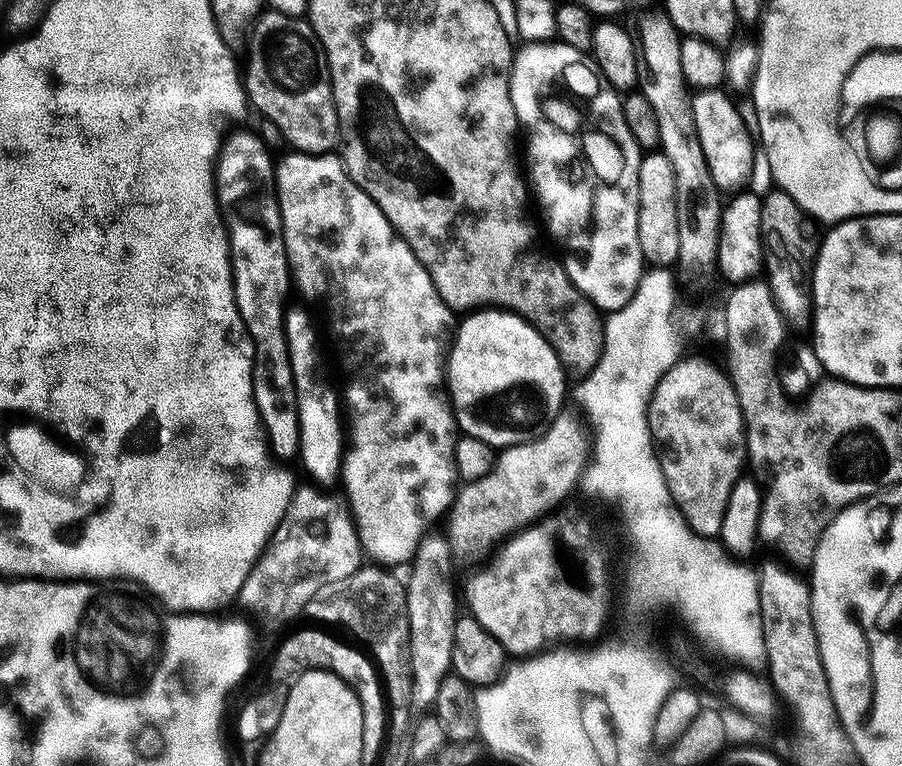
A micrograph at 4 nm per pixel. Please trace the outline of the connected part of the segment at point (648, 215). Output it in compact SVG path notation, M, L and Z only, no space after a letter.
M659 150L649 151L640 157L638 170L638 246L644 255L645 265L671 269L678 261L678 202L674 186L674 166Z

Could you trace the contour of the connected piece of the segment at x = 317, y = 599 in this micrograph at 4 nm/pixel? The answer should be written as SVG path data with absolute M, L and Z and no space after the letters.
M361 566L354 574L350 574L350 578L322 586L322 590L318 590L318 594L314 594L308 603L306 612L321 625L341 624L349 628L361 645L368 644L367 651L382 660L387 669L388 685L396 708L396 724L407 724L404 721L405 704L412 686L410 622L405 581L399 580L392 572L395 571L384 566Z

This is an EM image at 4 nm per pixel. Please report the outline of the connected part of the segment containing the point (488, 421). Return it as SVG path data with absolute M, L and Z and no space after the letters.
M490 308L476 310L459 321L446 357L446 391L456 414L457 429L470 438L478 438L490 447L526 443L538 439L559 416L564 404L566 369L548 345L521 316L514 312Z

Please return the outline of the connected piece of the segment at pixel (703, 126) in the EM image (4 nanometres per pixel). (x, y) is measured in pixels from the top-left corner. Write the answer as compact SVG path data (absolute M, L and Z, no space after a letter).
M706 88L692 96L692 113L698 138L702 142L702 154L706 154L706 166L710 166L710 178L714 178L717 188L721 190L743 189L747 185L744 183L749 183L752 161L757 159L758 152L754 147L753 133L750 128L748 133L735 102L720 88Z

